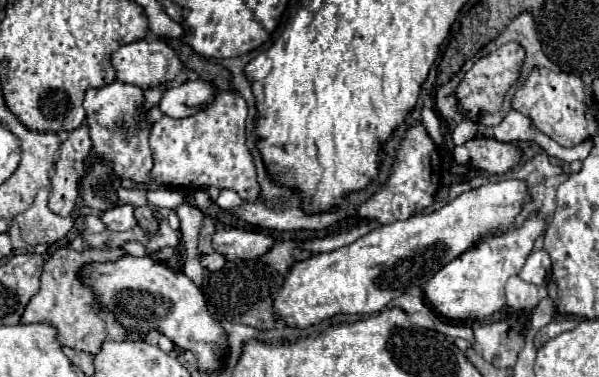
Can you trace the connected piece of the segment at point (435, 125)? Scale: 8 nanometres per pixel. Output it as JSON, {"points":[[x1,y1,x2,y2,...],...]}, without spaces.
{"points":[[422,108,422,123,426,127,426,132,436,145,441,145,443,142,443,133,441,129,441,121,435,110,431,108]]}

